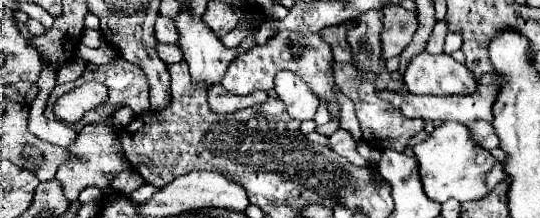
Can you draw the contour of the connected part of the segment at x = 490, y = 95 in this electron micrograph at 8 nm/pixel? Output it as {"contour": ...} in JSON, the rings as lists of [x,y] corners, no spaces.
{"contour":[[[479,85],[477,91],[473,95],[443,95],[443,97],[419,97],[419,95],[413,95],[409,91],[405,93],[397,93],[397,91],[379,91],[379,97],[389,101],[393,107],[397,107],[397,111],[401,111],[401,115],[405,115],[407,119],[425,119],[425,121],[457,121],[457,123],[463,123],[467,125],[469,121],[475,121],[475,119],[483,119],[483,121],[491,121],[493,119],[493,113],[491,113],[491,107],[495,103],[495,97],[497,97],[497,91],[499,87],[497,85]]]}

